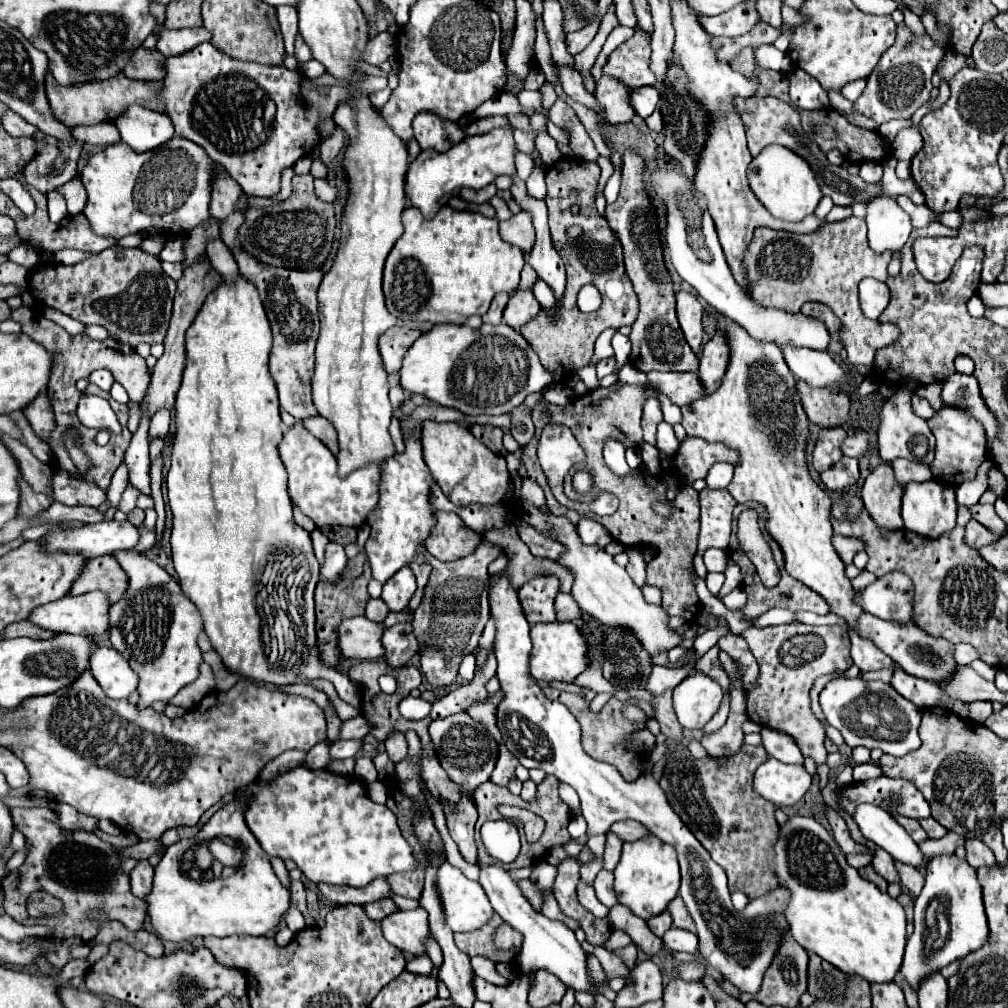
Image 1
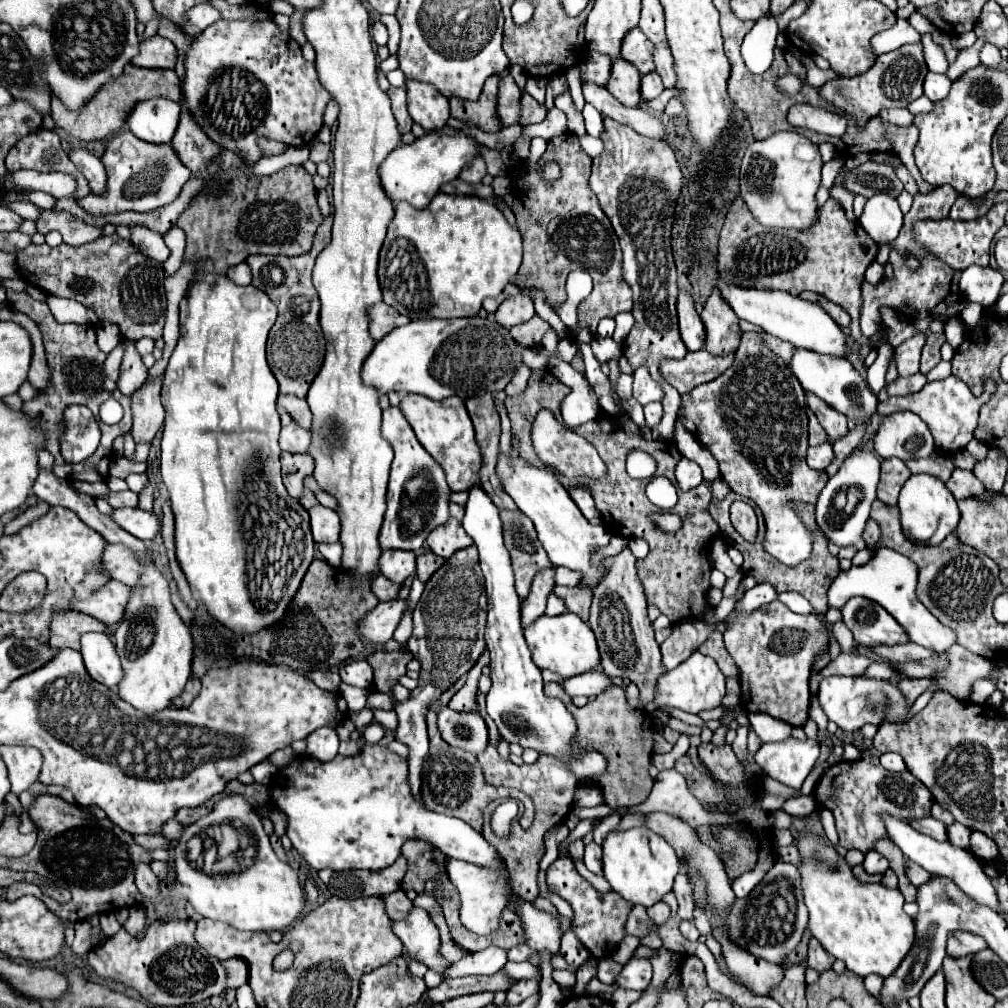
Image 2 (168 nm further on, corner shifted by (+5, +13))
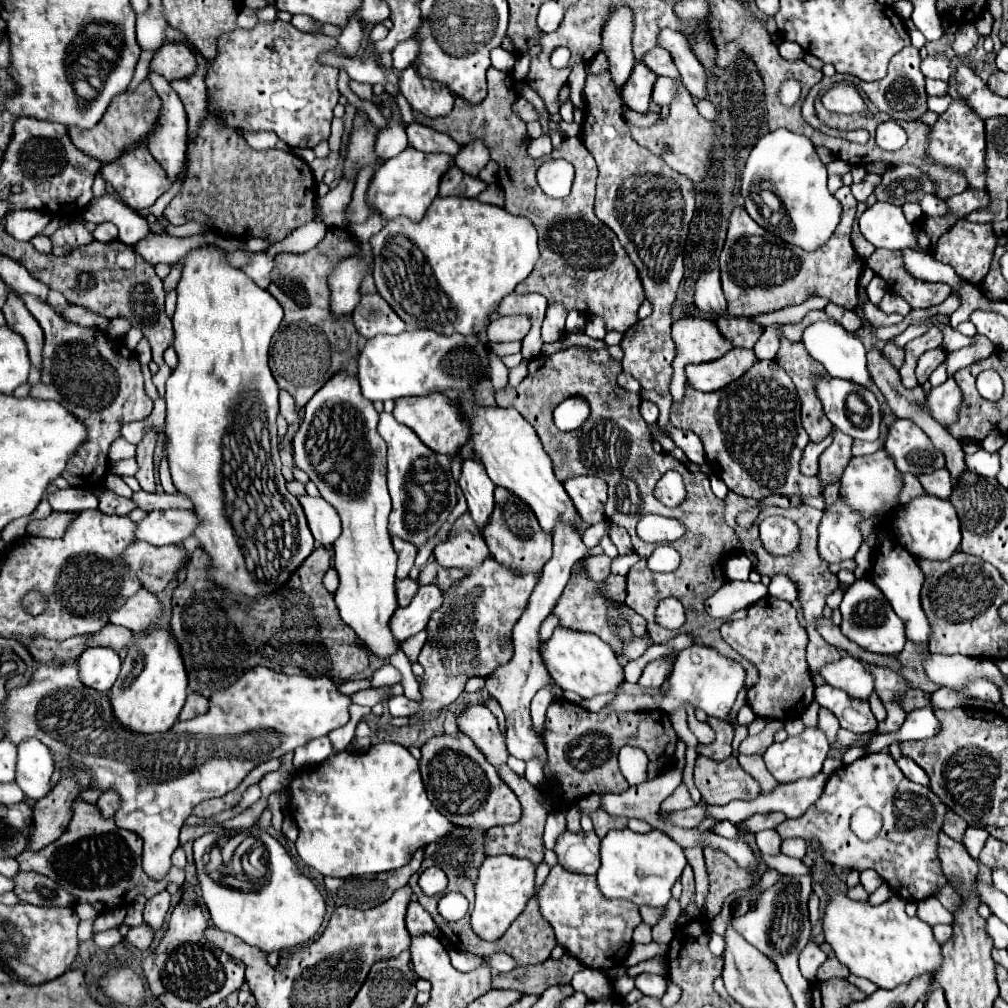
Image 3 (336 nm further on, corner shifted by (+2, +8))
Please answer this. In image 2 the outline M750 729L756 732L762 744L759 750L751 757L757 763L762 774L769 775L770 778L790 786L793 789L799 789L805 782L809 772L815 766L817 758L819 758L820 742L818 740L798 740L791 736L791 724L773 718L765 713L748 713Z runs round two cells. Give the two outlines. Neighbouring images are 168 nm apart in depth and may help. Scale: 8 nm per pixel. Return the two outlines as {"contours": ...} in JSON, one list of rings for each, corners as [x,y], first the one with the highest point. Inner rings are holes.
{"contours":[[[[748,713],[750,729],[762,743],[781,742],[791,737],[791,724],[765,713]]],[[[791,736],[781,742],[762,743],[751,758],[762,774],[799,789],[820,756],[819,748],[818,740],[798,740]]]]}

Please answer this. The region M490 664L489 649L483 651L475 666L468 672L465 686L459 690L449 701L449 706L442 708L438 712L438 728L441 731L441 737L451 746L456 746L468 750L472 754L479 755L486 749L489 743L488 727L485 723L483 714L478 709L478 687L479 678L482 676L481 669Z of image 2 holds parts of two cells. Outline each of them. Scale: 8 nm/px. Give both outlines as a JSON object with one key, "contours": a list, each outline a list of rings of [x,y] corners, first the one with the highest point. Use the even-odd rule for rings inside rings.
{"contours":[[[[485,649],[472,670],[466,674],[467,682],[465,682],[465,686],[463,686],[463,688],[461,688],[461,690],[459,690],[459,692],[457,692],[449,701],[449,709],[465,713],[479,712],[477,684],[479,684],[479,678],[482,676],[481,669],[489,664],[489,649]]],[[[448,707],[438,712],[439,731],[445,742],[479,755],[489,743],[488,727],[481,712],[456,712]]]]}

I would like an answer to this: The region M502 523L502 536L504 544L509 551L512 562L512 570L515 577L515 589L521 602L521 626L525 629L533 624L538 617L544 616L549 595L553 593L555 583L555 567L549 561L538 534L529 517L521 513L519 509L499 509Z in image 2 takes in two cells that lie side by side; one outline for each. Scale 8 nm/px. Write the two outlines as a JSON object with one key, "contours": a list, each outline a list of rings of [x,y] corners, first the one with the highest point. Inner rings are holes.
{"contours":[[[[499,509],[504,544],[509,551],[515,577],[515,589],[519,599],[529,594],[533,577],[537,572],[550,568],[548,554],[545,553],[538,534],[529,517],[519,509]]],[[[555,567],[546,568],[537,572],[529,594],[521,602],[521,626],[525,629],[533,624],[538,617],[544,616],[549,595],[553,593],[555,583]]]]}

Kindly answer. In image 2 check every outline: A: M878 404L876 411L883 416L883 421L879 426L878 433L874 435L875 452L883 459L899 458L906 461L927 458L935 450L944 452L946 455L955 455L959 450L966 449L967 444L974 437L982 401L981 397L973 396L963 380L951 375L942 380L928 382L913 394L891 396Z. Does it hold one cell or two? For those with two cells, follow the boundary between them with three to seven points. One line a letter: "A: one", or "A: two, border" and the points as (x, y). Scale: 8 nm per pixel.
A: two, border (883, 416), (899, 410), (912, 411), (928, 428), (935, 449)

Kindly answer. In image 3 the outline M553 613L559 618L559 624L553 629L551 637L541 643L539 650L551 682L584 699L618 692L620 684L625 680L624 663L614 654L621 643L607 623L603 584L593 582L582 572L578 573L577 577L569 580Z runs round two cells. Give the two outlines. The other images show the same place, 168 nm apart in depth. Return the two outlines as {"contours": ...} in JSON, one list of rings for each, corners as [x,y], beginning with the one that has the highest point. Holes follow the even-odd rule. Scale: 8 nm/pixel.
{"contours":[[[[582,572],[577,577],[572,577],[566,585],[561,598],[556,603],[553,613],[559,618],[559,624],[563,627],[575,629],[575,631],[585,631],[596,634],[600,640],[611,645],[613,650],[621,646],[620,640],[616,638],[615,632],[607,623],[607,603],[603,596],[603,584],[595,583]]],[[[558,624],[549,639],[541,643],[540,655],[550,674],[551,682],[563,690],[591,699],[595,695],[618,692],[625,680],[621,659],[616,658],[611,645],[600,640],[596,634],[575,631]]]]}

